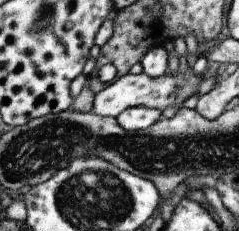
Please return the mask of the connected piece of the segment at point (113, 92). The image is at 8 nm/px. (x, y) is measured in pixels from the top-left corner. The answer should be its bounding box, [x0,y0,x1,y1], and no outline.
[90,62,204,119]

